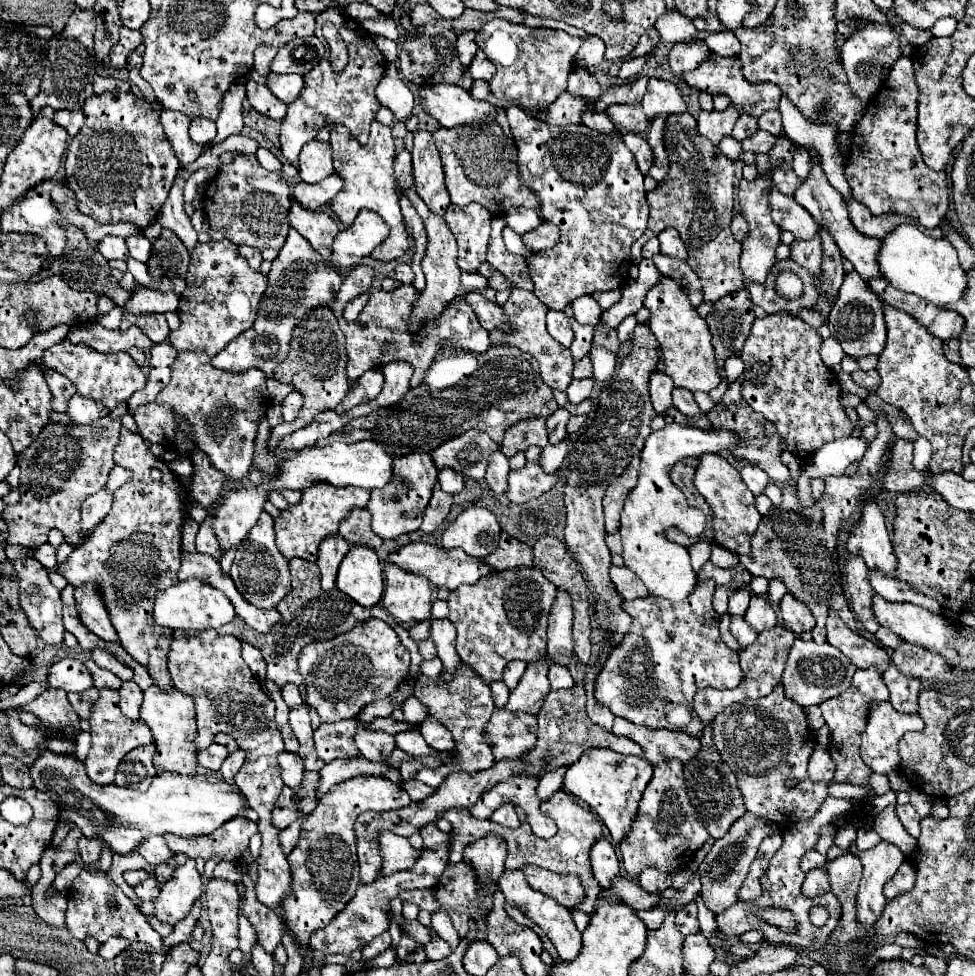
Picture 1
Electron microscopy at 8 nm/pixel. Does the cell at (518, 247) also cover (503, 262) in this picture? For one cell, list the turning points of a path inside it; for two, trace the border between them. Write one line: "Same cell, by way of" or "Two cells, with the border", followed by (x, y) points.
Two cells, with the border (507, 225), (504, 228), (504, 231), (502, 232), (502, 238), (504, 239), (506, 248), (511, 253), (522, 255), (525, 257)

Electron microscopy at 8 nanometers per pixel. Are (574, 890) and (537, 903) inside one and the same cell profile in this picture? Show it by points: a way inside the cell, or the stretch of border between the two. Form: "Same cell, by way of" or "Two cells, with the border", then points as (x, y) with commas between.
Two cells, with the border (521, 870), (528, 879), (528, 884), (534, 890), (553, 898), (558, 904), (571, 911)

